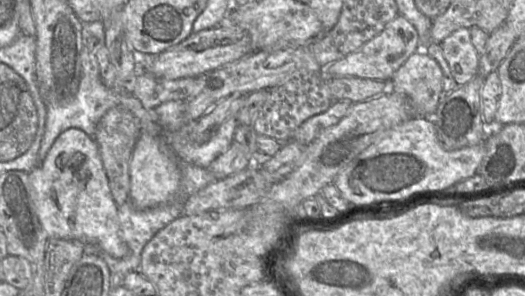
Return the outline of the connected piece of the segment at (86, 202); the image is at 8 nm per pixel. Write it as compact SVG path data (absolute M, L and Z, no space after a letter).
M76 128L64 131L42 162L28 174L36 211L50 240L79 240L96 246L100 256L122 258L127 254L128 247L119 231L119 207L112 197L93 136Z

